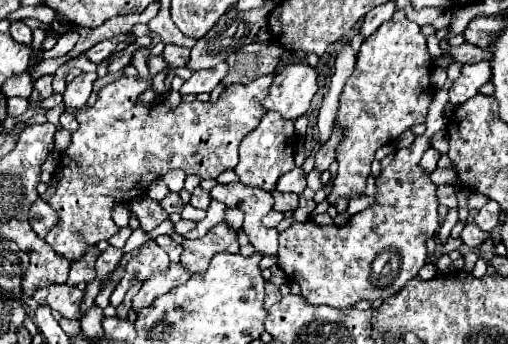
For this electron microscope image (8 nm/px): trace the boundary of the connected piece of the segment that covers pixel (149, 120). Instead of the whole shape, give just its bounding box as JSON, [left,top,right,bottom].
[45,74,273,260]

